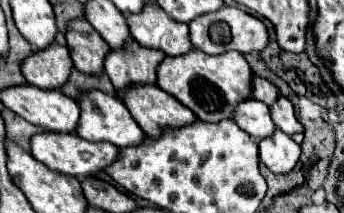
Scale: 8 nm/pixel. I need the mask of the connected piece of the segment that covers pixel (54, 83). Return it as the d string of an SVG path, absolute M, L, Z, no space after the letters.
M53 43L47 49L35 51L23 61L25 79L39 89L61 89L73 71L73 59L69 49Z

